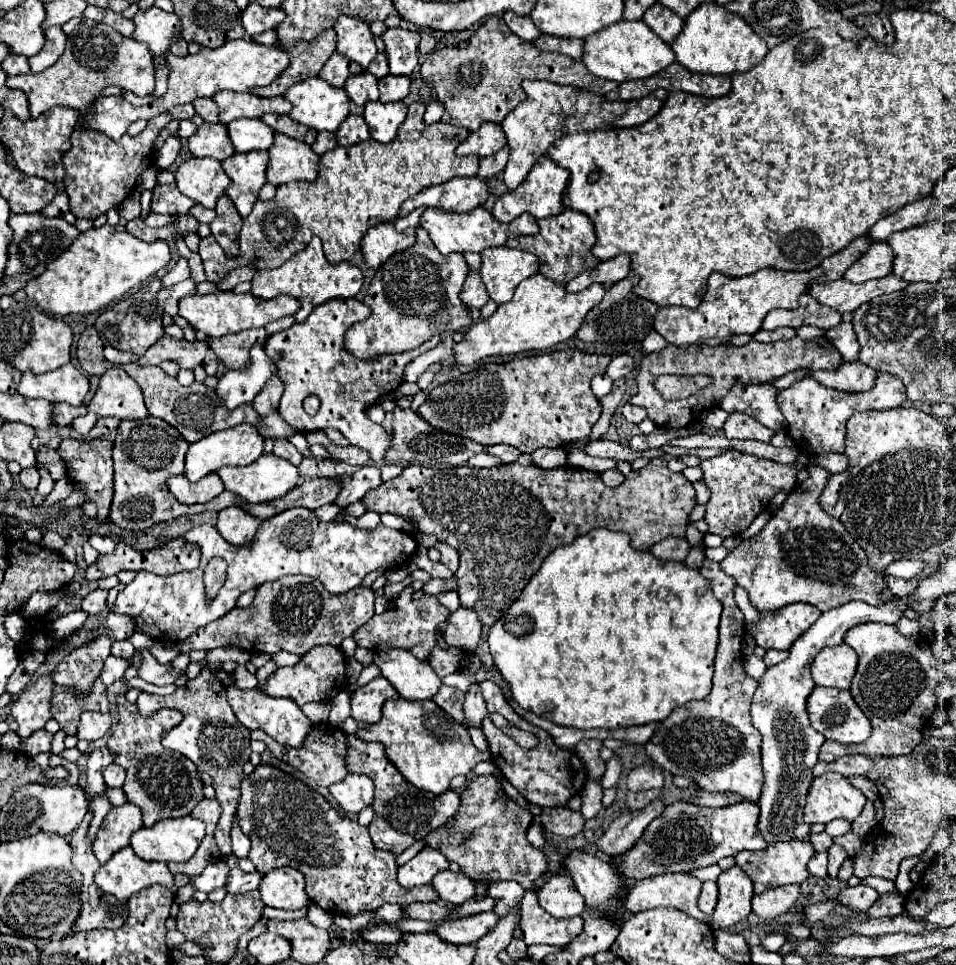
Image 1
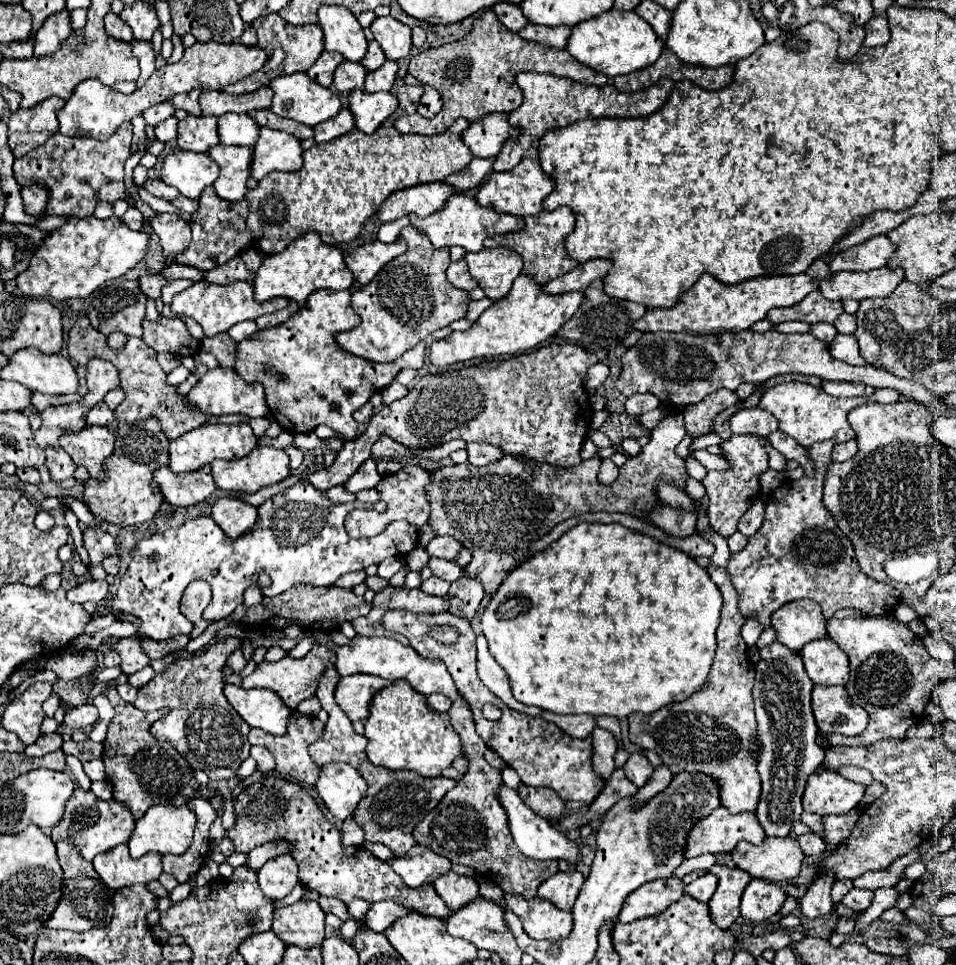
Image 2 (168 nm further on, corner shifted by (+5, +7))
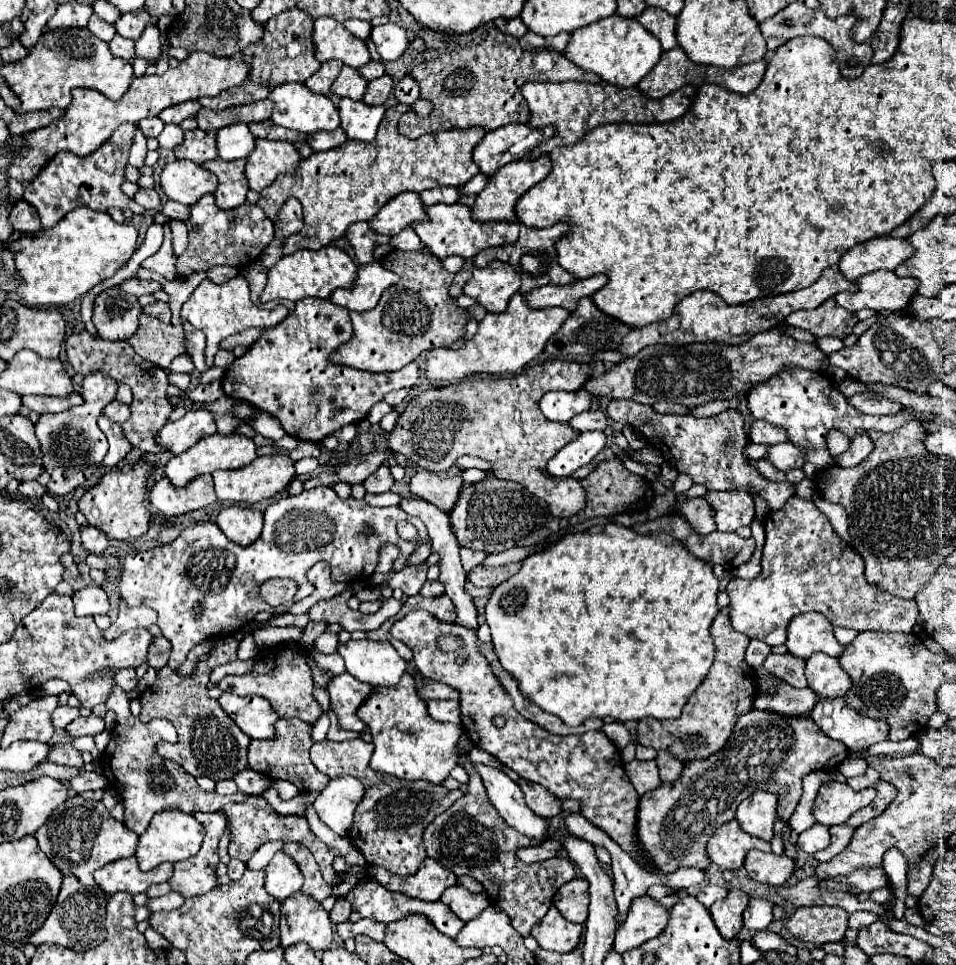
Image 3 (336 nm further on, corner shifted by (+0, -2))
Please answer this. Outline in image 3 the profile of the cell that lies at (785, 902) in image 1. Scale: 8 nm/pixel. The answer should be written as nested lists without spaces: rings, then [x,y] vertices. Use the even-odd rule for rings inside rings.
[[[751,900],[743,912],[743,924],[745,928],[753,932],[765,930],[773,920],[773,904],[769,900]]]

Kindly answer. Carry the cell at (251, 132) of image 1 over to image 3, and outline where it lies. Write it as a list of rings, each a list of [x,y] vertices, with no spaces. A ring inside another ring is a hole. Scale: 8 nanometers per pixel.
[[[233,124],[225,126],[217,132],[217,156],[221,160],[237,160],[247,158],[253,150],[255,138],[249,134],[249,128],[245,124]]]

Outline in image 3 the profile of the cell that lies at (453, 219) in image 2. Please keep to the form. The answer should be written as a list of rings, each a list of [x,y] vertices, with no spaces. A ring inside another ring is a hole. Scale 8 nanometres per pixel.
[[[433,204],[425,208],[427,220],[411,224],[411,228],[417,232],[425,248],[437,256],[461,256],[461,258],[473,258],[481,250],[491,248],[491,246],[501,246],[501,244],[513,244],[519,238],[519,222],[475,222],[471,218],[471,210],[463,204]]]

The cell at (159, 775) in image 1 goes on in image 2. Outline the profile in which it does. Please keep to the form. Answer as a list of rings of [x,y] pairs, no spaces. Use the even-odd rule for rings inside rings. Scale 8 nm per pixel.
[[[114,687],[106,691],[106,697],[112,703],[116,715],[108,725],[102,761],[106,765],[106,779],[112,785],[116,801],[128,805],[132,815],[136,819],[140,819],[146,813],[146,809],[150,809],[152,805],[182,807],[192,797],[208,793],[194,779],[194,771],[186,763],[186,759],[180,753],[176,753],[176,749],[172,749],[172,745],[162,745],[150,733],[152,723],[162,719],[164,713],[168,715],[170,709],[158,709],[152,713],[142,713],[132,703],[122,701],[122,697],[118,695],[118,691]]]

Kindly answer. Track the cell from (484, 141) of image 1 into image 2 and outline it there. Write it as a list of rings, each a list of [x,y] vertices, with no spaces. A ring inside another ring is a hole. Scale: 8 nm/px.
[[[488,113],[470,123],[470,127],[462,133],[464,145],[476,157],[498,155],[508,137],[516,137],[516,129],[508,125],[508,115],[504,113]]]

